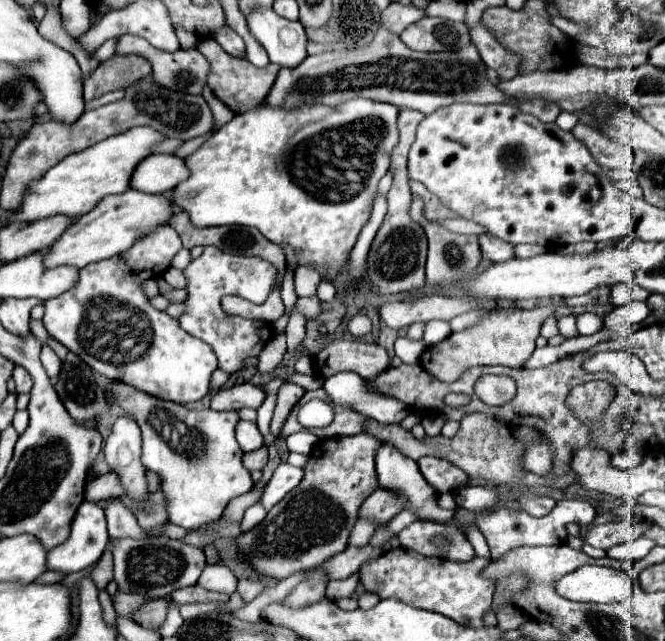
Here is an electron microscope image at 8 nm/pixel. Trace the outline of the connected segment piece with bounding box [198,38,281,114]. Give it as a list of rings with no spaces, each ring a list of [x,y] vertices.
[[[212,38],[202,40],[198,44],[198,50],[208,58],[210,66],[212,66],[212,74],[208,78],[208,86],[212,88],[212,92],[216,94],[216,98],[220,98],[234,114],[240,114],[244,110],[254,108],[260,100],[264,100],[268,96],[268,90],[272,88],[272,84],[276,80],[280,66],[274,63],[268,64],[266,68],[256,68],[254,64],[250,64],[244,58],[236,58],[230,56],[228,52],[224,52],[220,48],[220,44]]]

